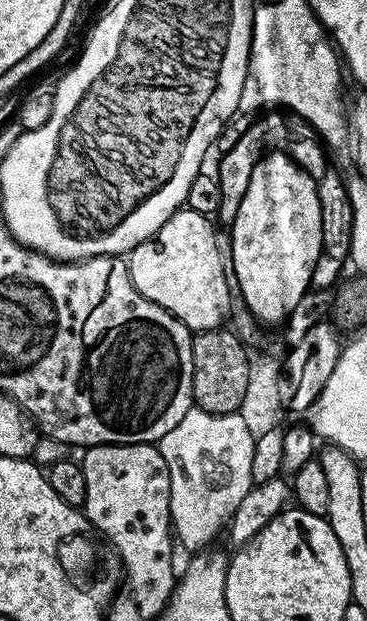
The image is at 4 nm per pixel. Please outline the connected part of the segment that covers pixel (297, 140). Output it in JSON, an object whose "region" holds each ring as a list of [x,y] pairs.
{"region":[[[267,111],[256,116],[248,129],[237,139],[233,149],[218,158],[217,176],[221,187],[221,207],[217,221],[220,226],[231,226],[237,215],[237,207],[241,207],[241,199],[245,199],[245,191],[249,191],[249,178],[253,176],[253,167],[272,151],[292,157],[310,177],[318,179],[325,176],[329,170],[328,150],[315,129],[305,119],[290,111]]]}

